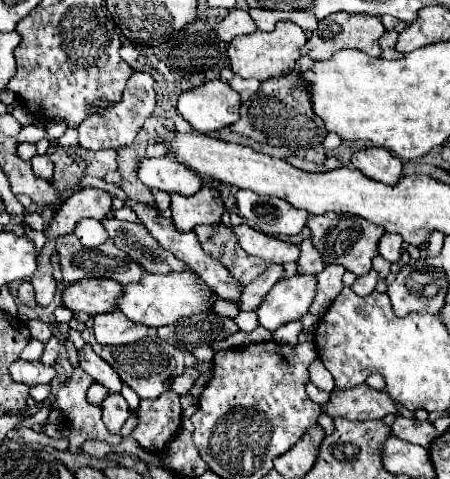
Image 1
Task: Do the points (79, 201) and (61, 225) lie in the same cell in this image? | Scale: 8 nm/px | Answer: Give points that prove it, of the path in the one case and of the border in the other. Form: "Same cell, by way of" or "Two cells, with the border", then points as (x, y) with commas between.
Same cell, by way of (66, 211)

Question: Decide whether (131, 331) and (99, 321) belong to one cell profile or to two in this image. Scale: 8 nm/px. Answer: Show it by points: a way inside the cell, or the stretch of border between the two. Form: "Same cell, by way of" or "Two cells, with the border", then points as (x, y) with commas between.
Same cell, by way of (124, 338)

